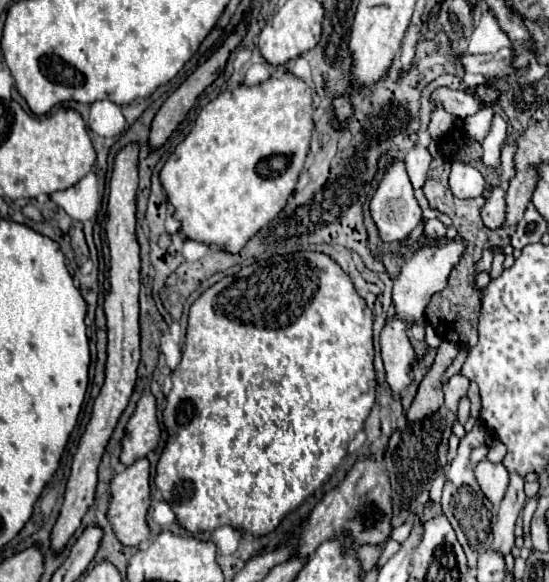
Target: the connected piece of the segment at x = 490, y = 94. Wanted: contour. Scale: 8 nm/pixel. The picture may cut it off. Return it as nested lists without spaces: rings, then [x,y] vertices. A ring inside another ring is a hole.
[[[482,85],[482,87],[478,89],[476,97],[478,97],[478,99],[484,103],[484,105],[492,105],[492,103],[496,101],[498,93],[496,93],[496,89],[492,89],[492,87],[488,87],[488,85]]]

